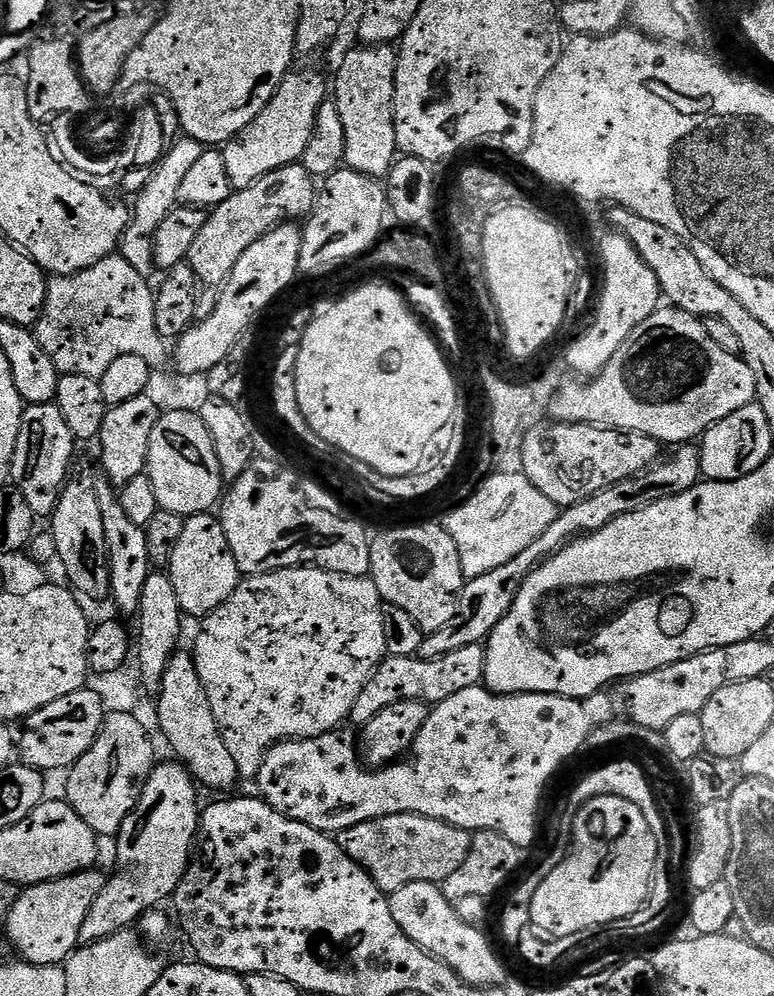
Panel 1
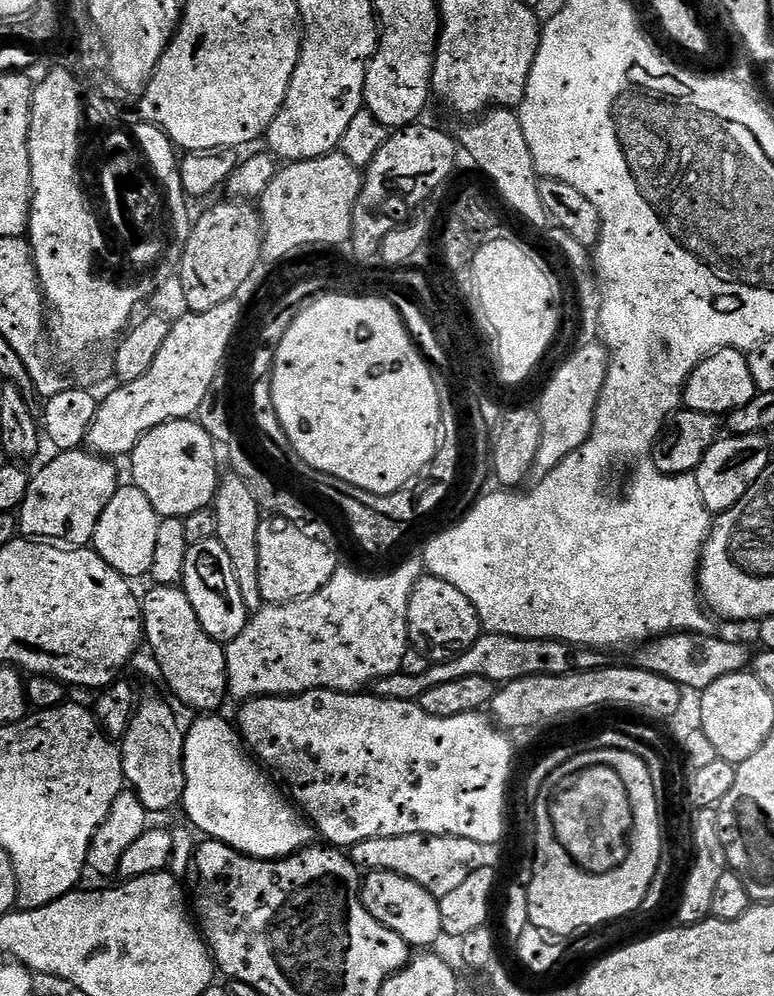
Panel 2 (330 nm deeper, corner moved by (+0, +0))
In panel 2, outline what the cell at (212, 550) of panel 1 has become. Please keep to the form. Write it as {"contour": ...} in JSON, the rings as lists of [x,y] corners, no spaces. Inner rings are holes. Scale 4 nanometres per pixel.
{"contour":[[[215,539],[188,545],[182,587],[186,598],[190,598],[190,606],[194,606],[194,614],[198,614],[202,630],[206,630],[210,638],[227,646],[231,640],[238,638],[238,634],[242,634],[248,625],[250,613],[246,602],[242,602],[238,581],[234,579],[234,565],[222,547],[222,542]]]}

